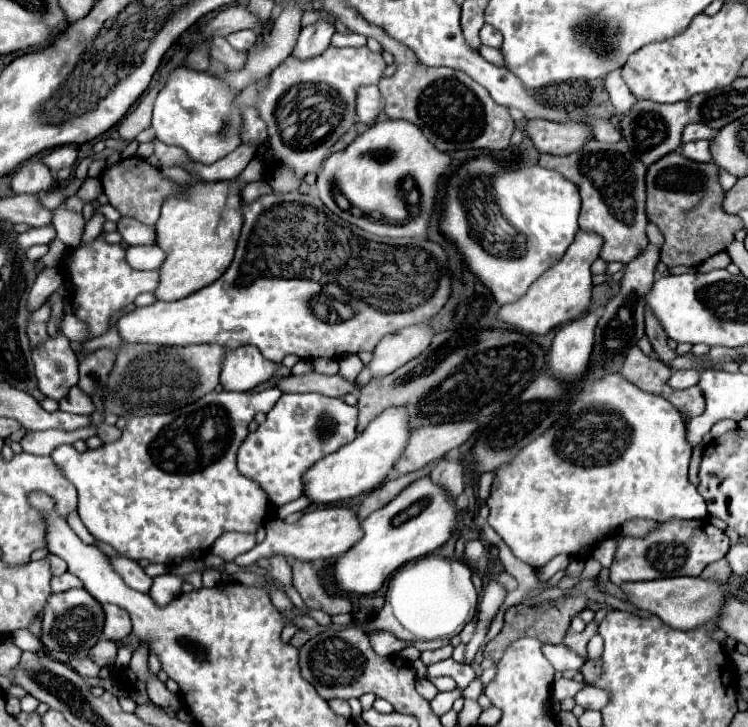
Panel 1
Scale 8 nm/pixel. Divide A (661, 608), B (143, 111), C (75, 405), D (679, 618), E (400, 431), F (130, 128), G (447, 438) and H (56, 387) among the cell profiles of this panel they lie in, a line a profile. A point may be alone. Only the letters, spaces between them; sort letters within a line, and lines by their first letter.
A D
B F
C
E
G
H

